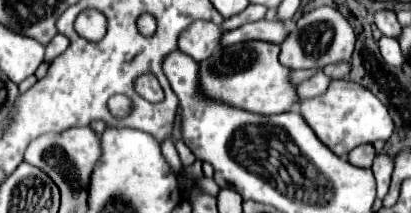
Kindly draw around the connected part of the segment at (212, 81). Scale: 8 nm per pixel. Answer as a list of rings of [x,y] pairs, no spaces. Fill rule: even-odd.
[[[245,41],[221,47],[215,57],[199,63],[201,85],[209,97],[227,101],[229,105],[251,109],[253,113],[277,115],[291,111],[301,103],[297,85],[291,81],[291,69],[279,61],[281,47],[269,41]]]

